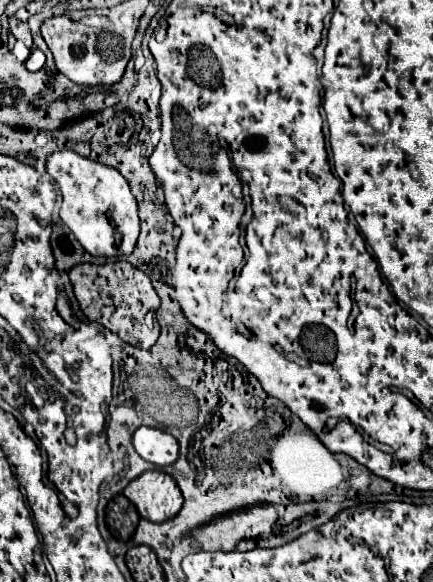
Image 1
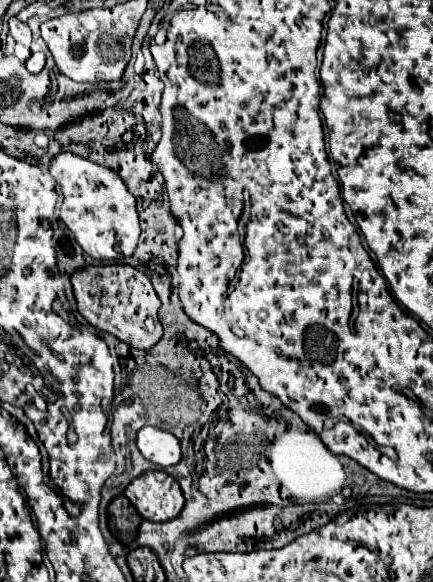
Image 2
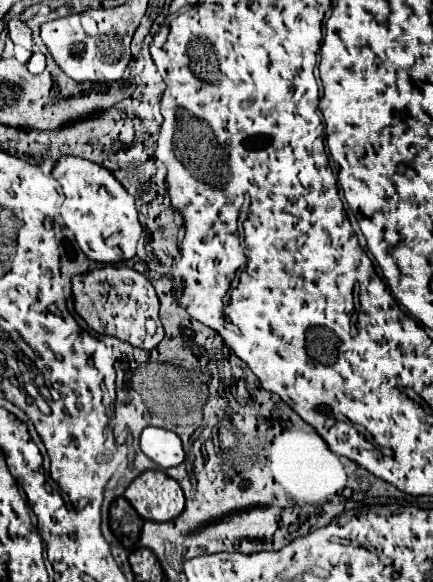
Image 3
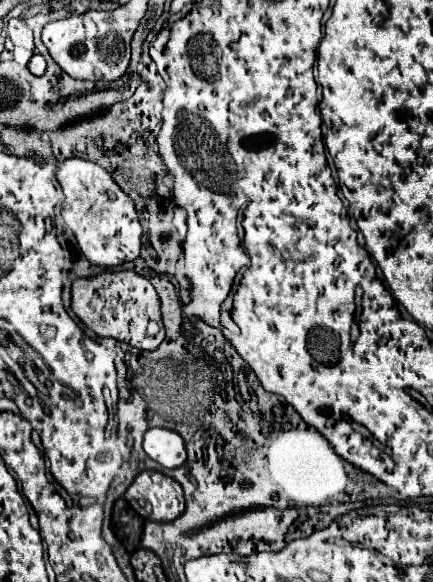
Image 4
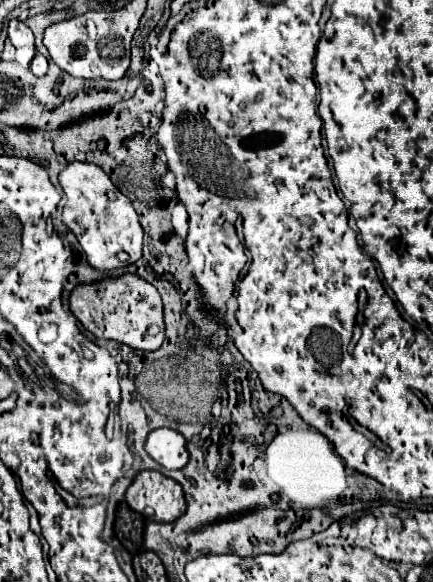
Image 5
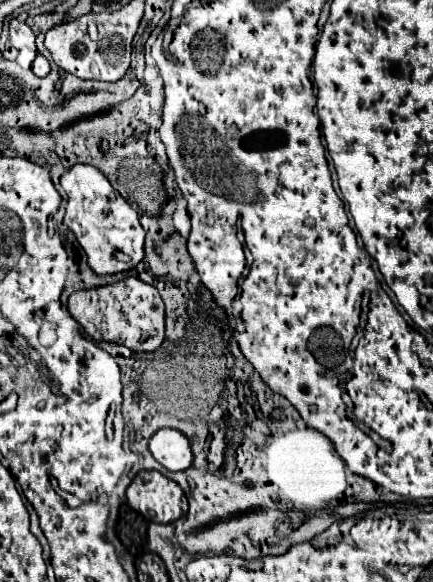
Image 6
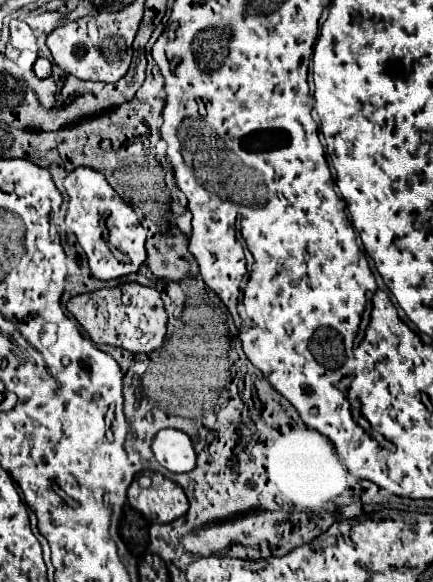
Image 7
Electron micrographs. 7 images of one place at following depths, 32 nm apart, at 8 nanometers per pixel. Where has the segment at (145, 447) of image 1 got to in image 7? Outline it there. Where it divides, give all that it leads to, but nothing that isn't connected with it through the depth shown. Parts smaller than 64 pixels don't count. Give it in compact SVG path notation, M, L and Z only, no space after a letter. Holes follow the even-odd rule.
M164 428L154 436L152 452L170 472L188 472L196 466L196 452L190 438L174 428Z

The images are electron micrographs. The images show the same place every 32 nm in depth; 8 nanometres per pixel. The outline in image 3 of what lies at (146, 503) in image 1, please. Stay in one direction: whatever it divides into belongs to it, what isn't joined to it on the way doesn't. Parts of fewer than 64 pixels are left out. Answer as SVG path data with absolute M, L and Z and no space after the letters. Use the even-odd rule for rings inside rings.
M160 470L142 472L124 492L144 520L168 522L182 514L184 494L180 484Z

